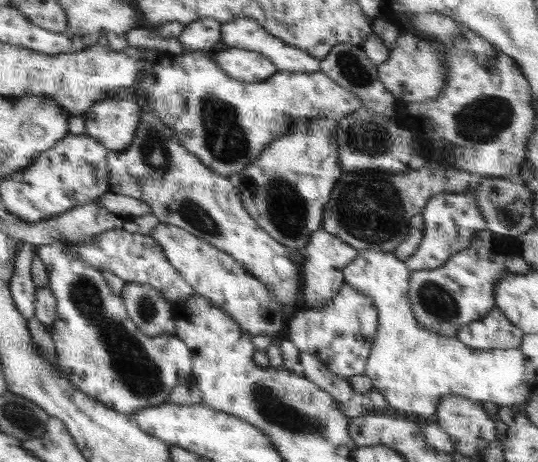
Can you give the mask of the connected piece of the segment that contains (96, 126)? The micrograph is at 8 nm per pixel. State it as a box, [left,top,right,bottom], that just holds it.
[84,100,140,151]

